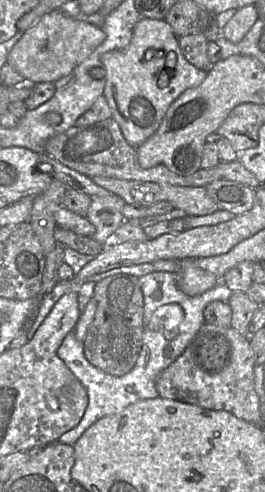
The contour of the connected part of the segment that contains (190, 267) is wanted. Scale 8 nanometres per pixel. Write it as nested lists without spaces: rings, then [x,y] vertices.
[[[194,259],[179,261],[177,286],[188,296],[198,296],[214,288],[220,279],[213,273],[200,268]]]

